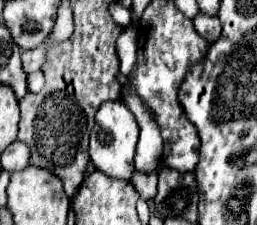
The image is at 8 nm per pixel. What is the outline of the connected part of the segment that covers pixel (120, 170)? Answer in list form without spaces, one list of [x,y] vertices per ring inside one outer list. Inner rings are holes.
[[[106,101],[96,113],[96,125],[90,133],[88,155],[92,165],[114,179],[130,179],[134,173],[134,151],[138,141],[138,125],[132,111],[122,101]]]

